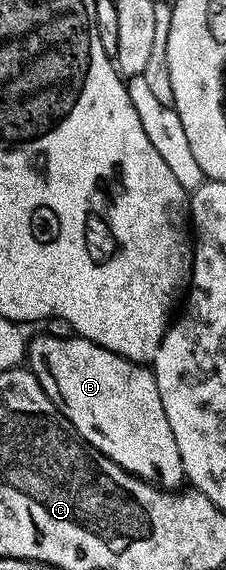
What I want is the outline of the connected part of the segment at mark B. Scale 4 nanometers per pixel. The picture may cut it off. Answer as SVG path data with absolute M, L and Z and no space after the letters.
M39 336L28 341L27 368L31 369L38 383L44 386L46 395L71 423L73 431L87 445L118 463L118 467L122 467L127 473L133 473L143 481L151 481L165 491L179 490L186 481L182 455L178 455L178 443L174 439L174 431L170 431L170 419L166 419L162 395L158 395L156 374L151 368L144 363L128 361L114 351L106 351L106 347L98 347L98 343L87 341L84 337L60 339Z

